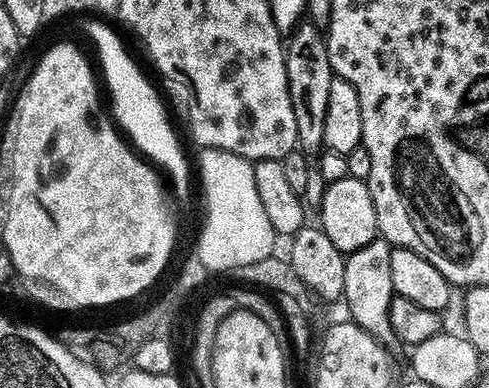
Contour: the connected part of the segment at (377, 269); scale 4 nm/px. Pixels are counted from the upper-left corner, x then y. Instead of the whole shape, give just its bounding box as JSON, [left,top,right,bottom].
[344,238,398,349]

